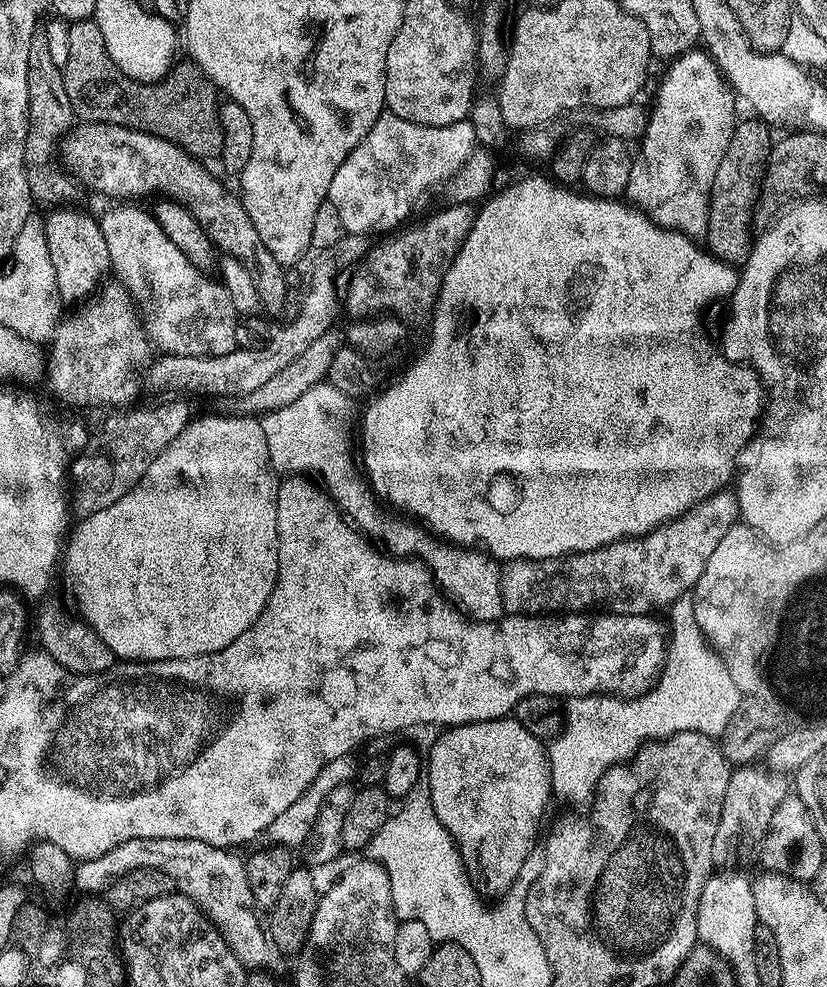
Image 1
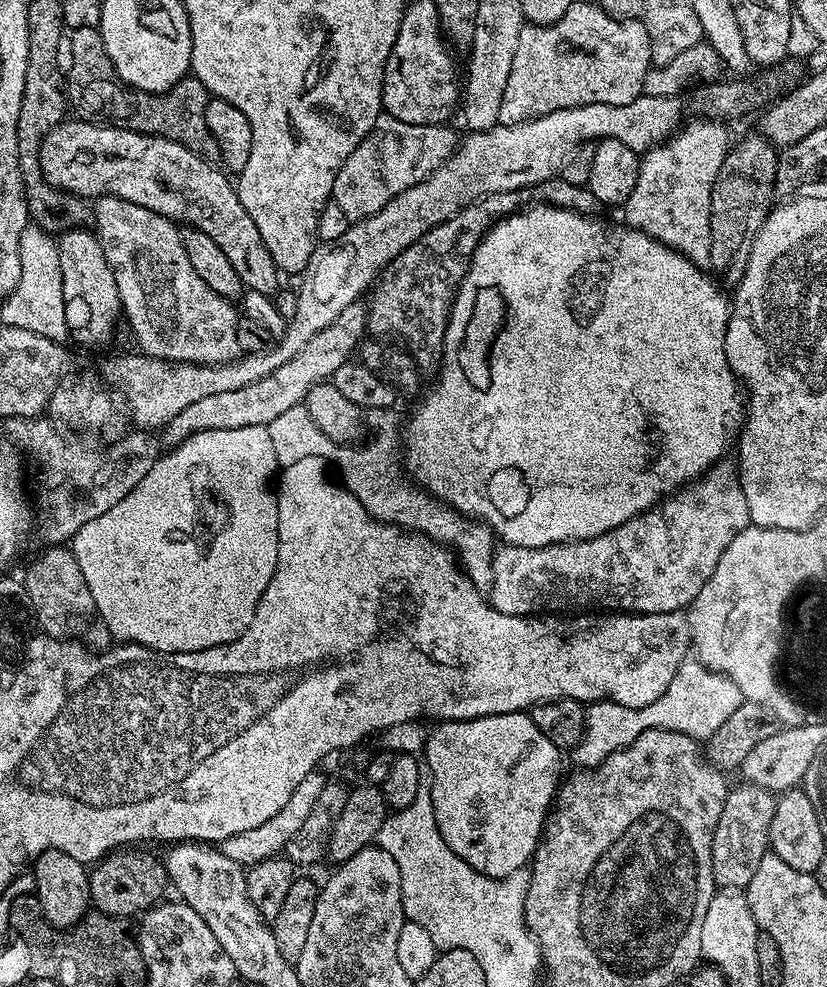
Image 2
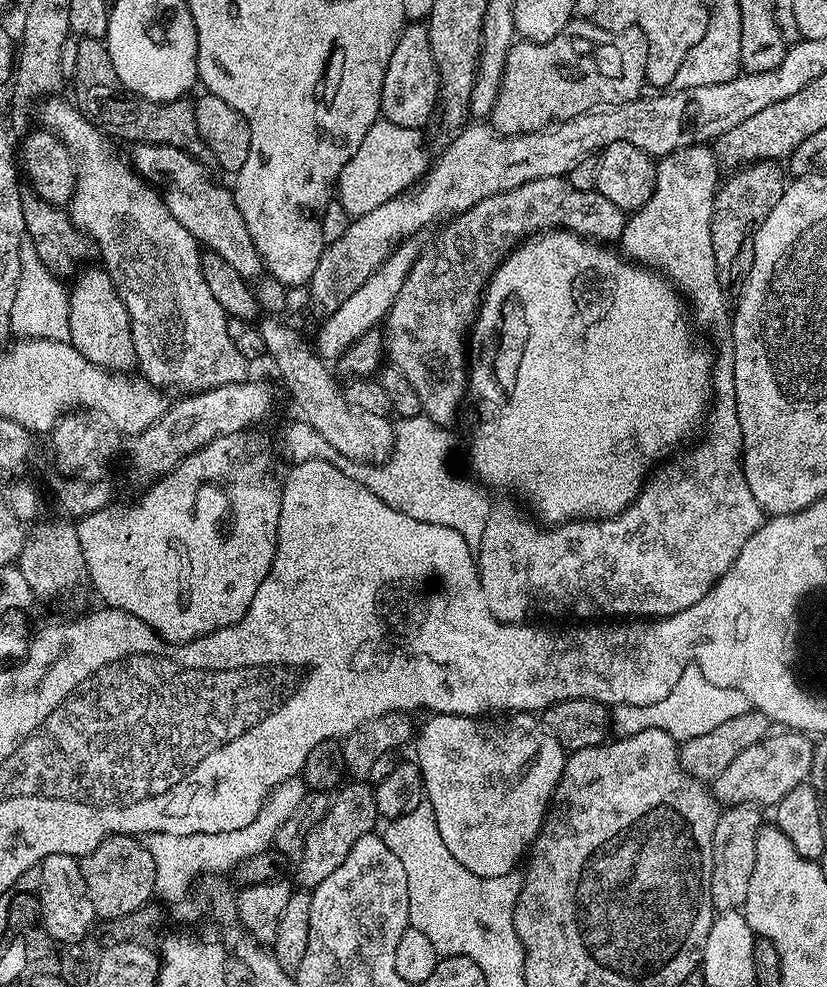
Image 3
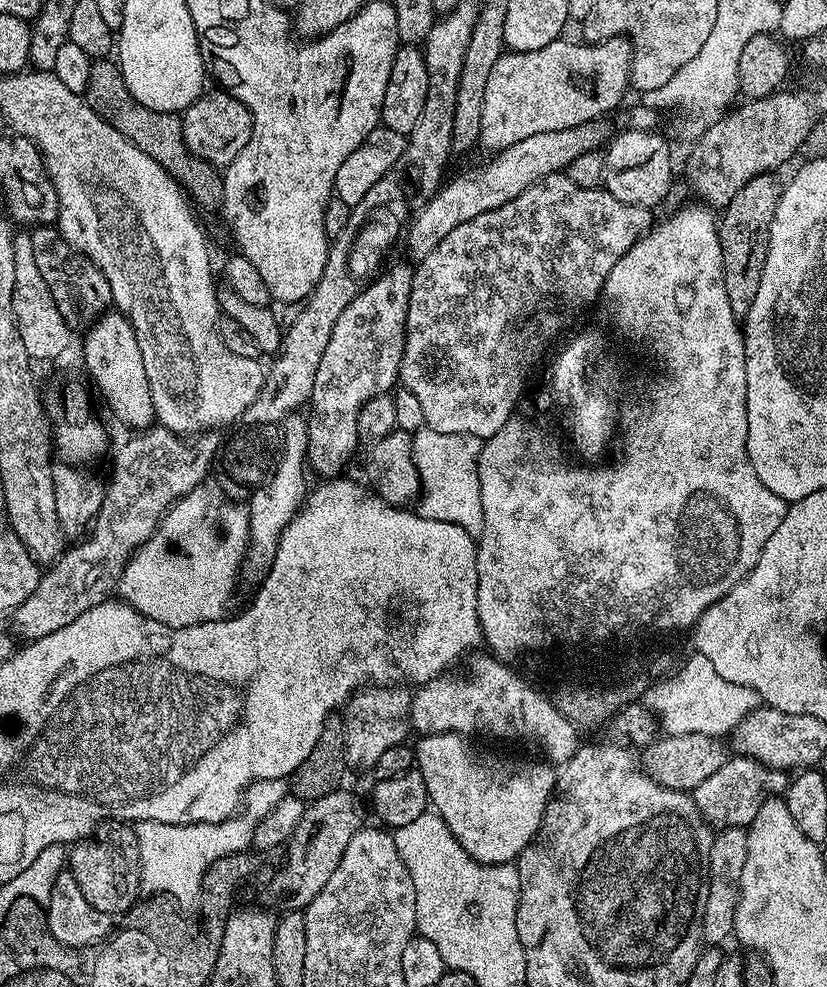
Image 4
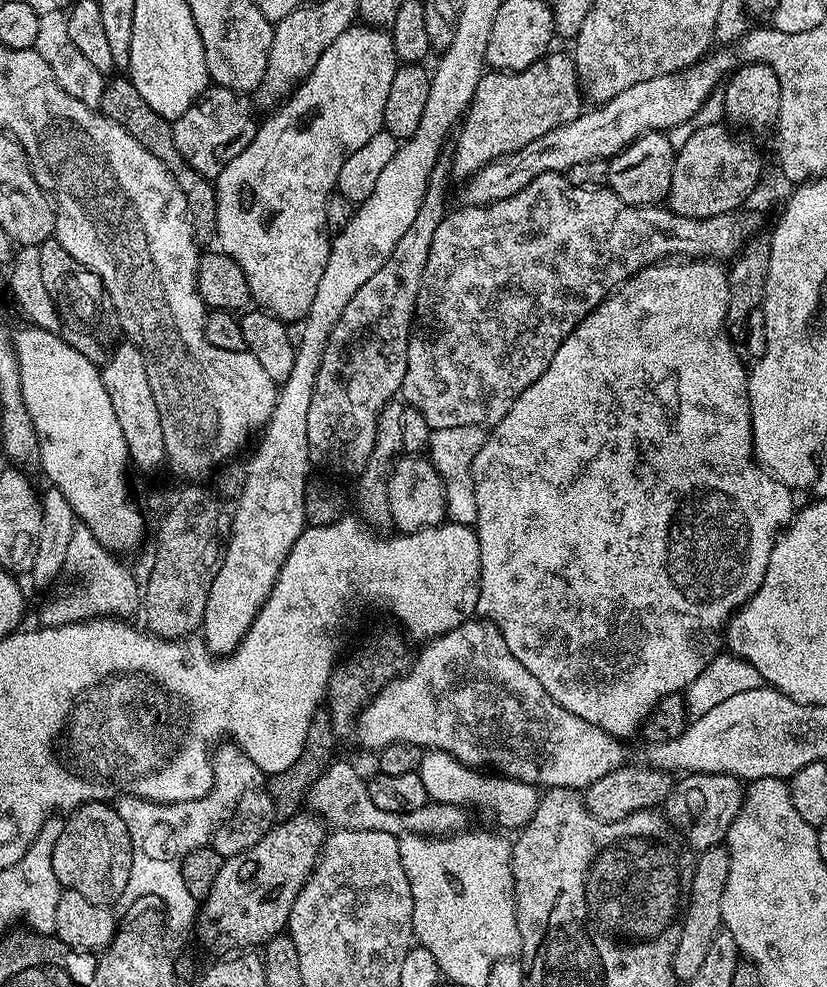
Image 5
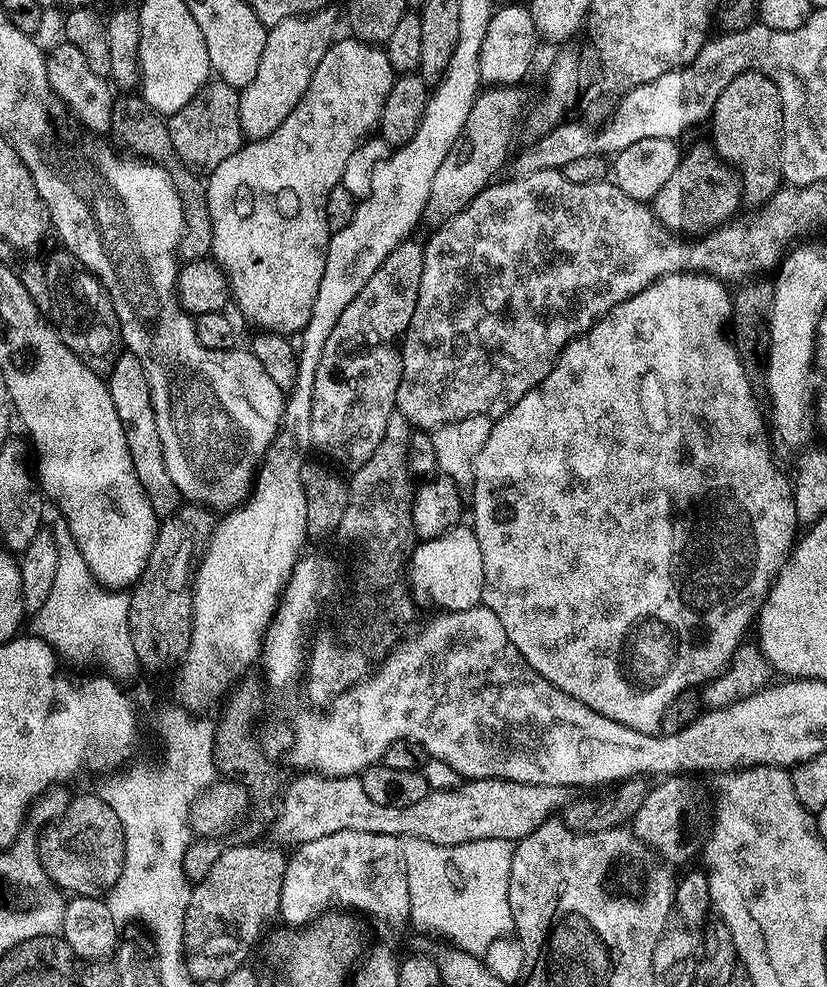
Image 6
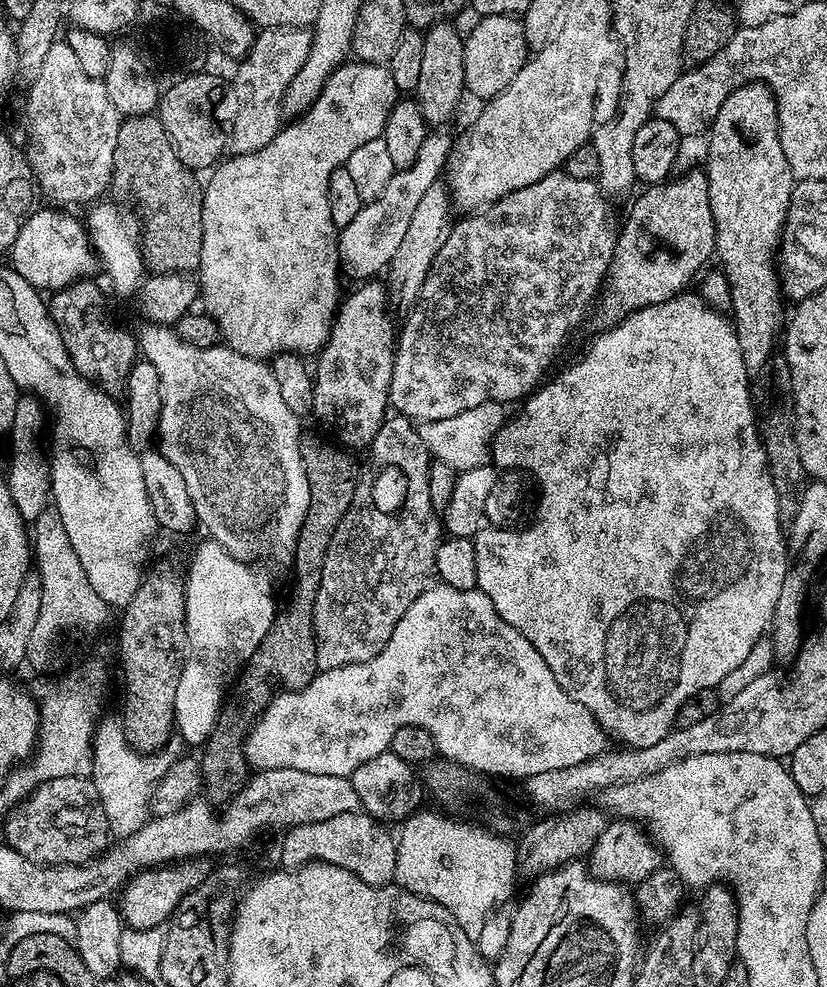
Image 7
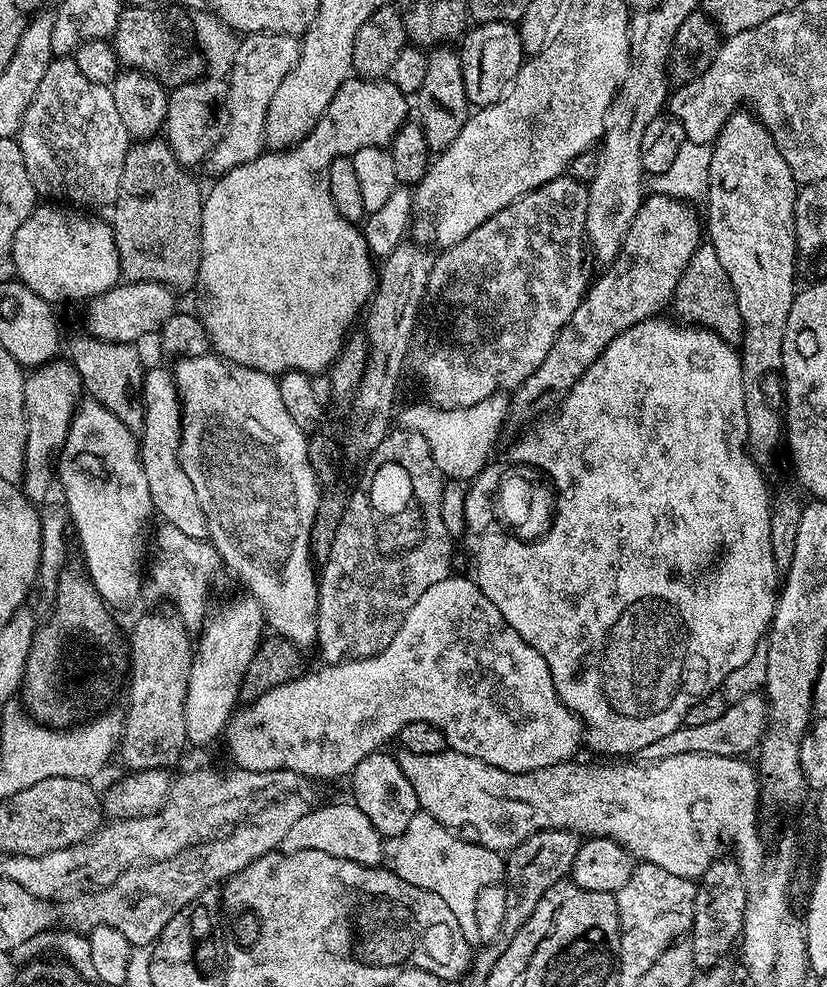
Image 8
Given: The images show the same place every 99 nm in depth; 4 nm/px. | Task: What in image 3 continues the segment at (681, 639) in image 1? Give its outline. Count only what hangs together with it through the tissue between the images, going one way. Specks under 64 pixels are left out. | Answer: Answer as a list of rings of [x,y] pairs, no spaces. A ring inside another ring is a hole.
[[[694,666],[684,669],[678,678],[674,690],[662,698],[662,702],[644,703],[635,708],[629,704],[622,704],[611,709],[612,728],[617,737],[638,734],[647,728],[666,730],[678,742],[698,738],[698,734],[707,734],[714,730],[714,726],[722,726],[722,722],[730,722],[730,718],[738,718],[738,714],[746,714],[750,705],[746,694],[737,688],[723,688],[714,686]]]

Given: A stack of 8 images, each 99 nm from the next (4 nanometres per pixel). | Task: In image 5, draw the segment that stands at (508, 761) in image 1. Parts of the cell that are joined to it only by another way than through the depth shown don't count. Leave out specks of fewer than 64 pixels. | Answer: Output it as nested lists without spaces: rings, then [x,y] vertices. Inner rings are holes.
[[[425,751],[419,774],[422,786],[426,786],[429,801],[437,804],[458,804],[465,810],[484,808],[504,828],[513,830],[523,828],[530,822],[534,810],[540,804],[541,793],[537,785],[511,780],[508,776],[489,774],[484,770],[467,768],[448,752]]]

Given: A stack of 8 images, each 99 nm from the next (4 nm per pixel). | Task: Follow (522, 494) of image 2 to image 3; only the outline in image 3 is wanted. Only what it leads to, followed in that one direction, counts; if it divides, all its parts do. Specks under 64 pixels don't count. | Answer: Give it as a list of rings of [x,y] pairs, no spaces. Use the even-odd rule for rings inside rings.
[[[549,230],[529,236],[500,261],[480,297],[480,307],[470,325],[470,340],[476,343],[476,362],[470,366],[470,392],[481,400],[476,408],[480,421],[468,444],[471,475],[489,489],[513,488],[520,496],[532,496],[537,514],[548,526],[581,518],[607,518],[626,511],[636,501],[636,495],[643,490],[657,465],[667,461],[679,444],[687,445],[687,440],[705,427],[712,403],[714,356],[696,341],[690,312],[681,293],[661,273],[608,248],[611,247],[563,230]]]

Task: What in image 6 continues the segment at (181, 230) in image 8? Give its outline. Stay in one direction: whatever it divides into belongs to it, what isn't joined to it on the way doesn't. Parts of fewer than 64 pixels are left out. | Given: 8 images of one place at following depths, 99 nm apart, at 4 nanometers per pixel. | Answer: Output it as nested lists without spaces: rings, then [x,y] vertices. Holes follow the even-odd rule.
[[[120,94],[115,97],[113,102],[110,132],[111,135],[116,135],[117,141],[115,140],[115,143],[121,149],[129,148],[132,151],[129,153],[133,157],[151,162],[168,171],[184,207],[184,236],[180,239],[178,247],[179,259],[184,262],[205,259],[212,251],[212,223],[210,222],[210,206],[208,205],[208,189],[205,181],[176,157],[174,142],[170,142],[165,117],[161,113],[155,112],[144,101],[143,96]]]

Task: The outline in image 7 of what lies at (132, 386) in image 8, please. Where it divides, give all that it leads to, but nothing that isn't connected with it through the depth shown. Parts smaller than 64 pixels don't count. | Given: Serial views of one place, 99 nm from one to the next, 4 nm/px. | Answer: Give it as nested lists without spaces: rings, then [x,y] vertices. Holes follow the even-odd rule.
[[[90,278],[80,279],[53,291],[47,301],[48,315],[62,334],[66,354],[70,354],[70,362],[77,374],[108,396],[120,398],[125,395],[130,370],[138,359],[138,340],[133,333],[131,336],[126,329],[108,321],[104,296],[93,282]]]

